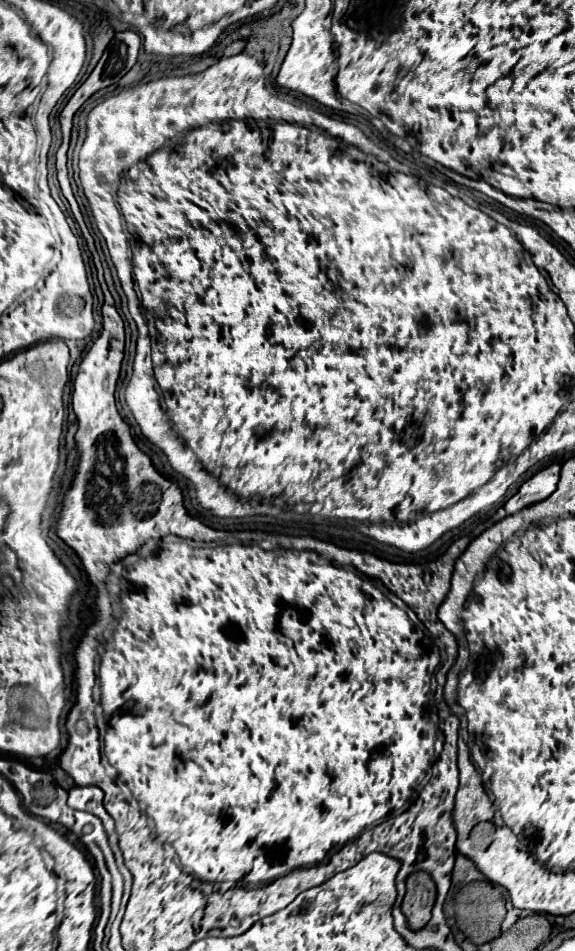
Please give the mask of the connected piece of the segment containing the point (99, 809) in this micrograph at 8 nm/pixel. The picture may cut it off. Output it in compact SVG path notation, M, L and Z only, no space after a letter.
M84 786L84 788L72 788L68 792L68 806L72 806L74 810L84 810L84 812L90 812L94 816L98 816L102 820L102 826L108 834L108 842L110 842L110 848L114 852L114 858L116 858L116 866L120 870L120 874L124 876L124 898L128 900L130 896L130 886L132 886L132 874L128 872L128 868L124 866L124 860L122 860L122 852L118 848L118 836L116 836L116 830L114 830L114 820L108 816L108 812L104 810L102 806L102 798L104 798L104 792L96 786Z

